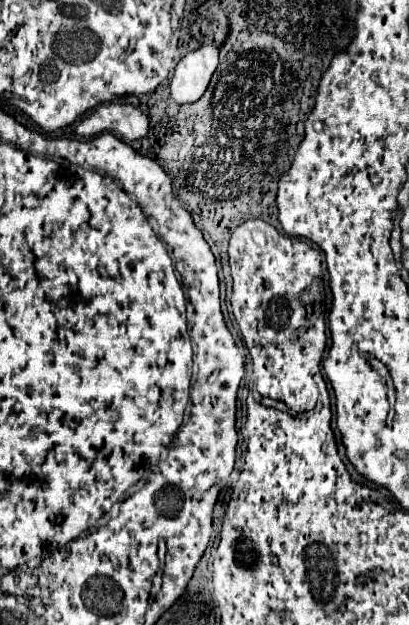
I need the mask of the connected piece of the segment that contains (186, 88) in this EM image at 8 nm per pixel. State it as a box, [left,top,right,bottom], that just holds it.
[171,45,219,105]

